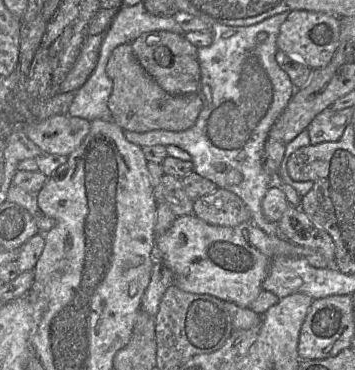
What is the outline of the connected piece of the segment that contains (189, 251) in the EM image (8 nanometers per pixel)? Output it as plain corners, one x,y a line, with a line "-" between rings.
194,214
176,217
173,225
155,239
157,261
160,259
173,273
173,286
193,294
208,294
242,308
249,308
263,291
262,283
268,275
273,257
284,255
306,260
312,267
326,268
327,260
316,250
294,244
277,236
270,236
251,223
236,227
215,226
205,223

